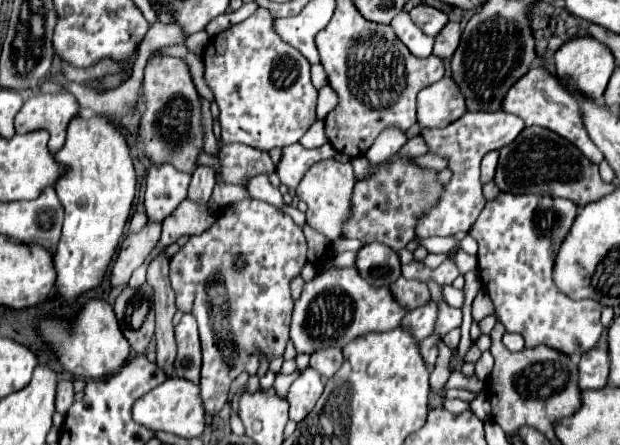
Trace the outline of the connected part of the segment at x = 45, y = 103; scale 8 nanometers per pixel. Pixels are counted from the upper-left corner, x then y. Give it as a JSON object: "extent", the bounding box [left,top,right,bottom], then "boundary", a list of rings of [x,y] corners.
{"extent":[16,92,78,154],"boundary":[[[70,92],[38,94],[30,98],[16,116],[16,134],[28,134],[34,130],[50,132],[48,148],[56,154],[66,140],[66,128],[70,118],[78,112],[78,102]]]}

